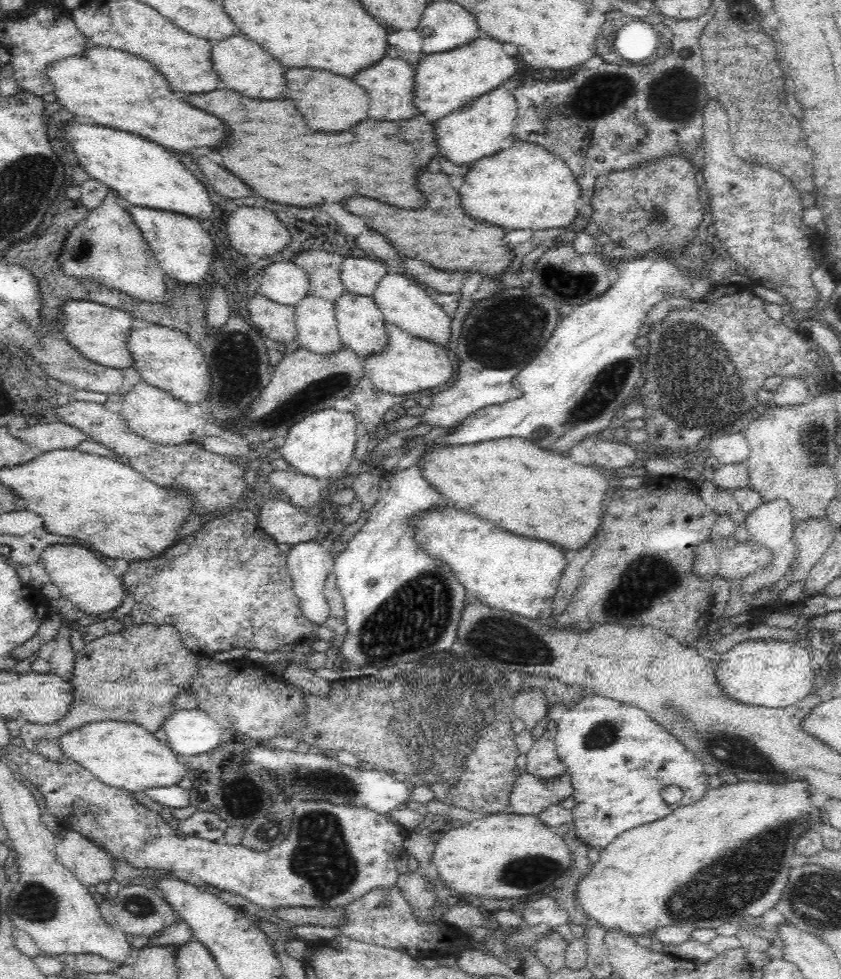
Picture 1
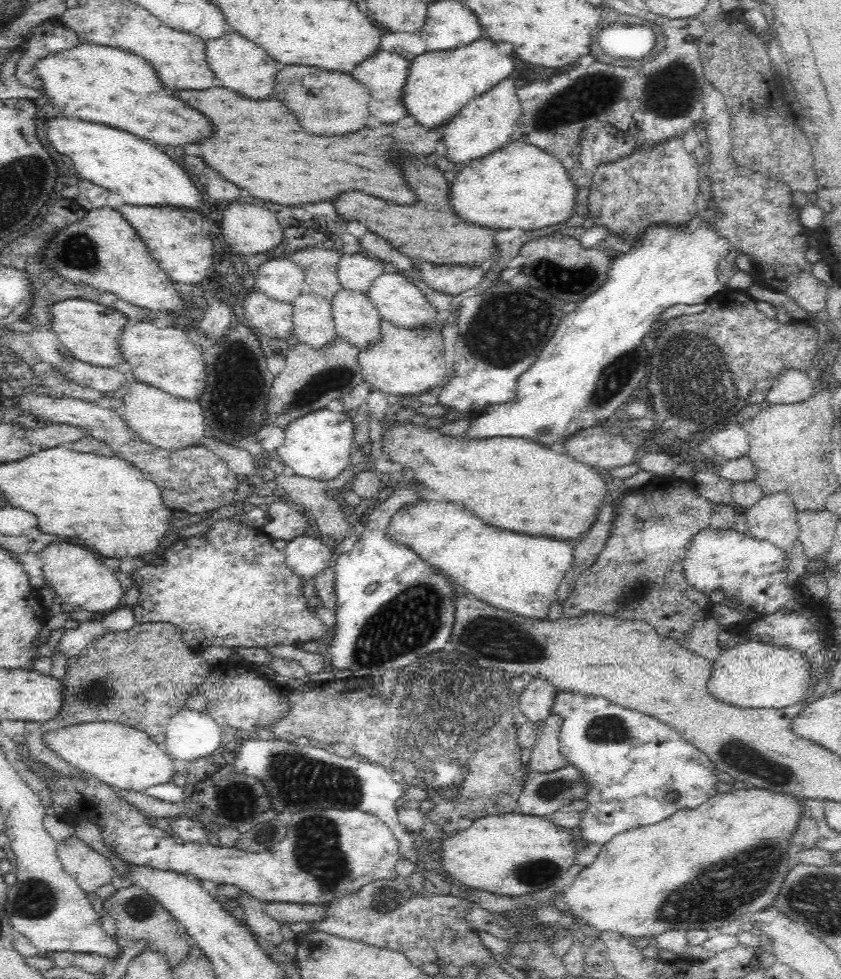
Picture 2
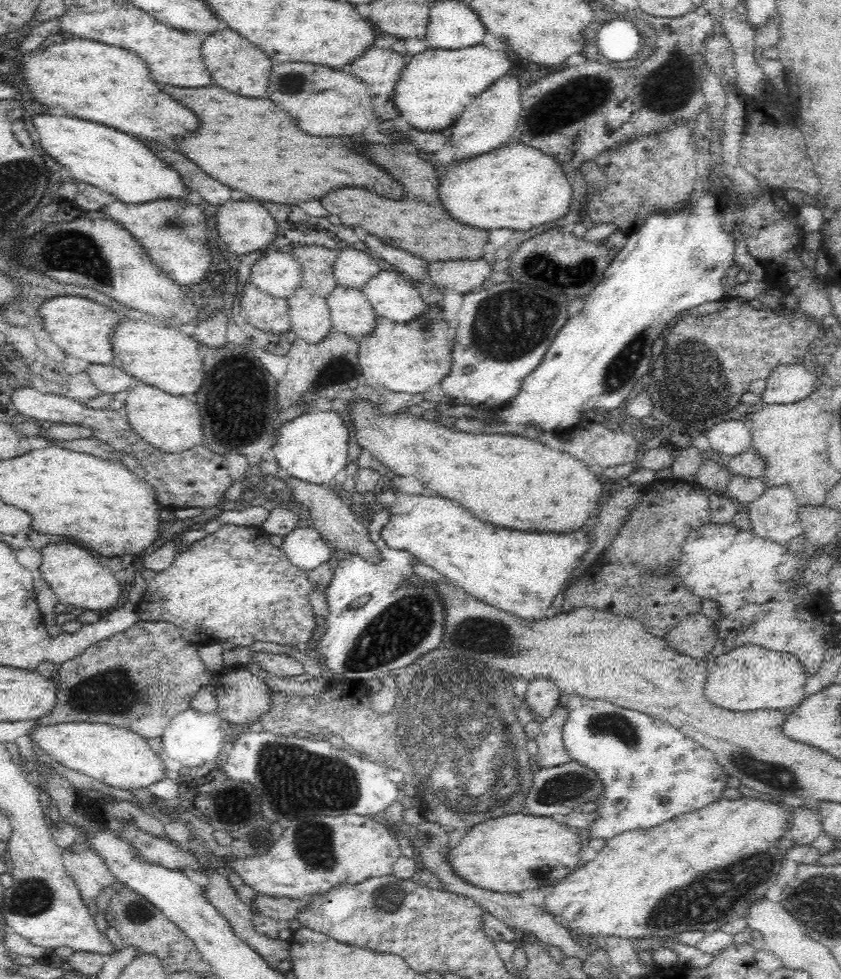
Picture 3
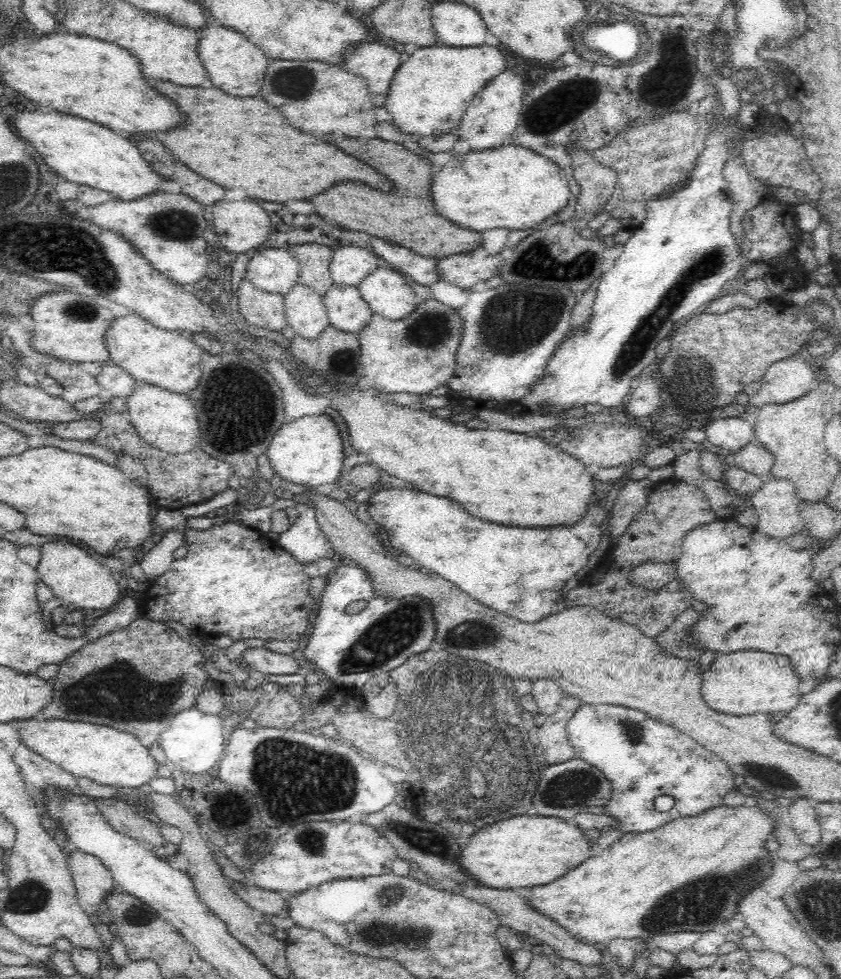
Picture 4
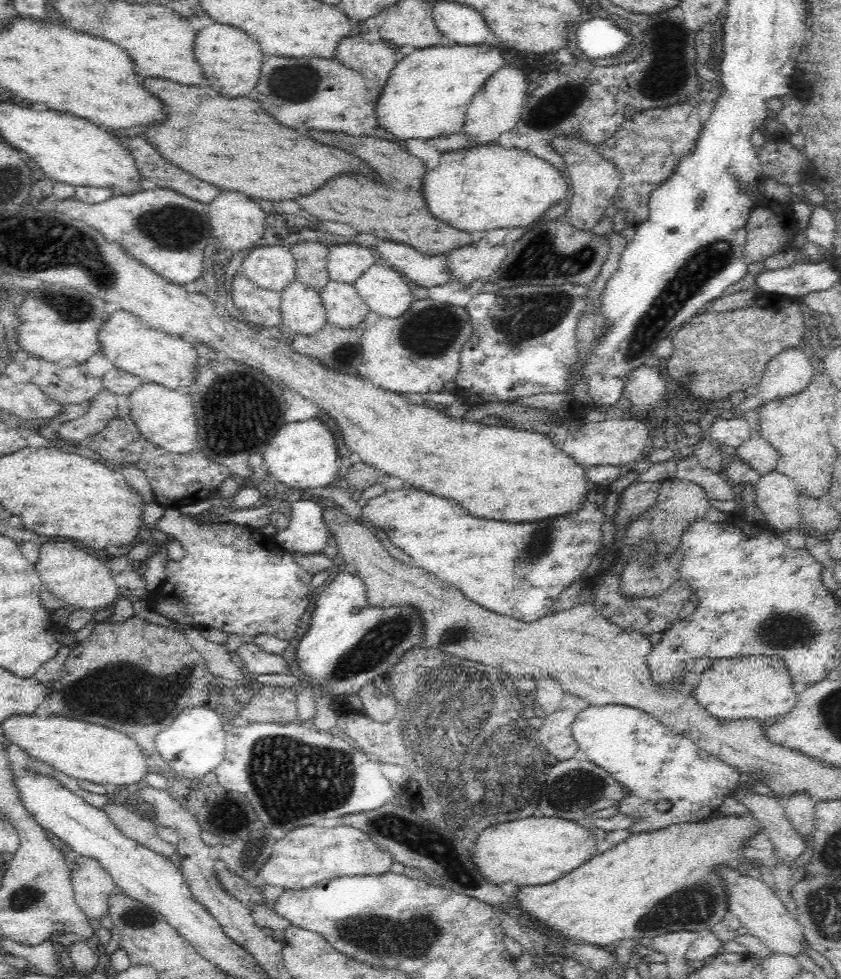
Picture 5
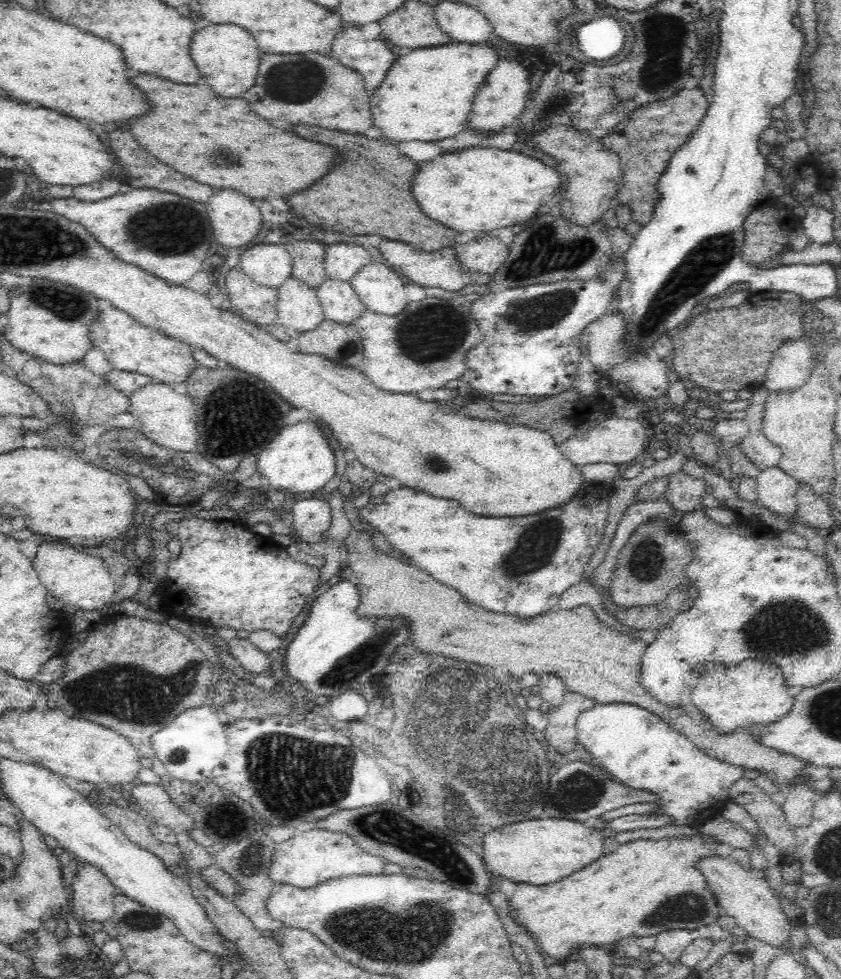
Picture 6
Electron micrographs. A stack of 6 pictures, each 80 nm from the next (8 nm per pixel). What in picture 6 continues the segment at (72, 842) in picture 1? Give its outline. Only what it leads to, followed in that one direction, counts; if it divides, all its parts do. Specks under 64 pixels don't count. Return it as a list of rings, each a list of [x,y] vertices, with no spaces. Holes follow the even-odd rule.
[[[86,864],[74,874],[72,899],[84,922],[106,922],[114,916],[114,888],[110,879],[92,865]]]

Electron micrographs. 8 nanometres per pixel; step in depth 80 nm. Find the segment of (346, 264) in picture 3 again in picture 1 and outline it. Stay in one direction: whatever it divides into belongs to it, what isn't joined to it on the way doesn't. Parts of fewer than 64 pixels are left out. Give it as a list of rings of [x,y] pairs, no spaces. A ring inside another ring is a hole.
[[[344,257],[340,268],[340,280],[347,292],[372,297],[380,278],[387,273],[385,262],[374,258]]]

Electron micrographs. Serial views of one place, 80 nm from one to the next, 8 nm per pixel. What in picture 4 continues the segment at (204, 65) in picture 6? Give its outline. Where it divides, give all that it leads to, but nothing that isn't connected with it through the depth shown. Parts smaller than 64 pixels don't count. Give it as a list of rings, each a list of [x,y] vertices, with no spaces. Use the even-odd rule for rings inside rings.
[[[207,24],[199,30],[198,40],[198,56],[212,80],[212,84],[220,90],[224,90],[226,94],[240,94],[240,82],[242,82],[242,98],[246,96],[254,96],[262,82],[264,82],[264,72],[266,72],[266,55],[250,40],[246,40],[240,32],[230,30],[224,26],[215,26]],[[240,62],[240,64],[236,64]],[[250,62],[250,64],[246,64]]]

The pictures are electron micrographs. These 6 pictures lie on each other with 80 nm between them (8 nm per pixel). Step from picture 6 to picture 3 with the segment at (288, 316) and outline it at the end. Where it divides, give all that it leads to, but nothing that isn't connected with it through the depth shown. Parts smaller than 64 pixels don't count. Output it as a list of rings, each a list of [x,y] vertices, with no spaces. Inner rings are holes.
[[[302,286],[290,295],[286,299],[290,329],[308,343],[320,342],[333,328],[326,300]]]

